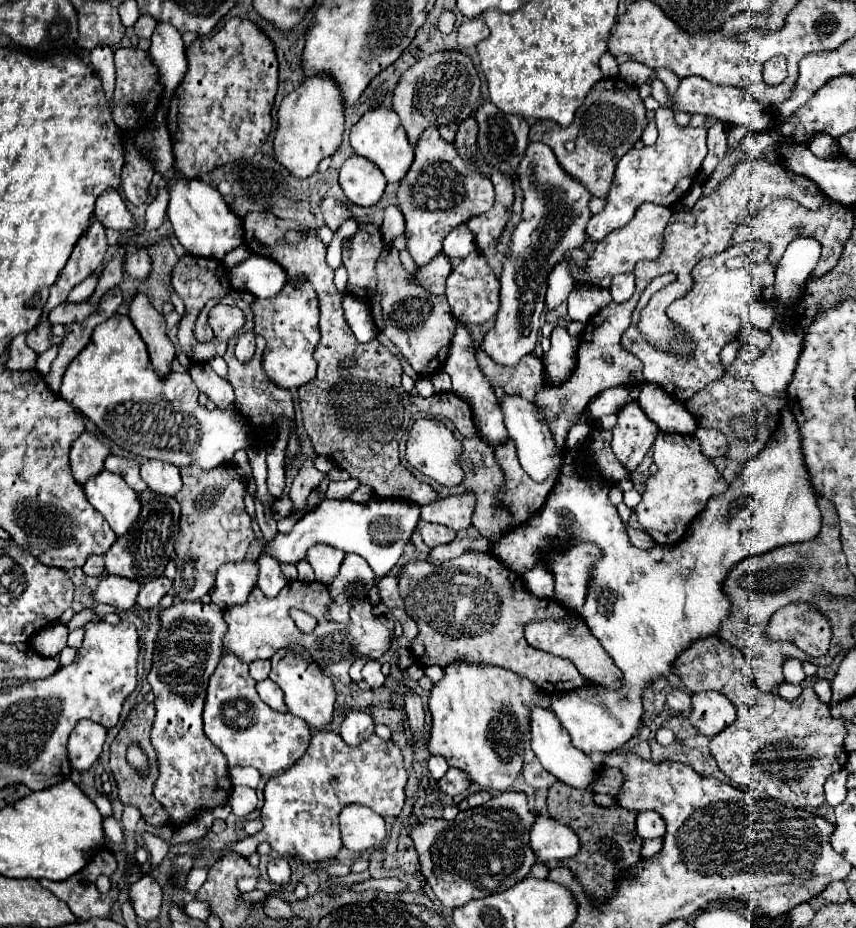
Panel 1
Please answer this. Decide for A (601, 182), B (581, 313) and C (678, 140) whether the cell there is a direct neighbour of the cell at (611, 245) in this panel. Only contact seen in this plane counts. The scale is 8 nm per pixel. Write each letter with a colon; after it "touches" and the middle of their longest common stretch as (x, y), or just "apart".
A: apart
B: touches (592, 285)
C: touches (633, 217)

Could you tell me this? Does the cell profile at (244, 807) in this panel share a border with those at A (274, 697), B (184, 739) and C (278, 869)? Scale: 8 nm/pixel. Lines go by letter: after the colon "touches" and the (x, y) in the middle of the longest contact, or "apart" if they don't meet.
A: apart
B: touches (230, 794)
C: apart

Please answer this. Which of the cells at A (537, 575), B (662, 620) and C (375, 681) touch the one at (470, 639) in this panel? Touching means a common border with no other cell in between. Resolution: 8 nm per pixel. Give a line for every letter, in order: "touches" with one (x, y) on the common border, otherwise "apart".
A: touches (531, 593)
B: touches (505, 564)
C: apart

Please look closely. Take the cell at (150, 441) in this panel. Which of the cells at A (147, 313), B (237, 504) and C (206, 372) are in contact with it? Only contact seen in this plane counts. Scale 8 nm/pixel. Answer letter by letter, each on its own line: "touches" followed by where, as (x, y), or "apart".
A: touches (146, 346)
B: touches (204, 469)
C: touches (193, 381)

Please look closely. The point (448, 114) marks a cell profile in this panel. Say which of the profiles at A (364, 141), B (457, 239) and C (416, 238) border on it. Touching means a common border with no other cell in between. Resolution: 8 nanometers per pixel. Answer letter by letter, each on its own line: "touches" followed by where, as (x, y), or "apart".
A: touches (401, 123)
B: apart
C: touches (439, 134)

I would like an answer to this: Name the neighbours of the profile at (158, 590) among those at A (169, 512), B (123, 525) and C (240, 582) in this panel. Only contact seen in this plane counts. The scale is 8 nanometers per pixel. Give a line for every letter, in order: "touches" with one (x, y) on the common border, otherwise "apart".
A: touches (153, 579)
B: apart
C: apart

